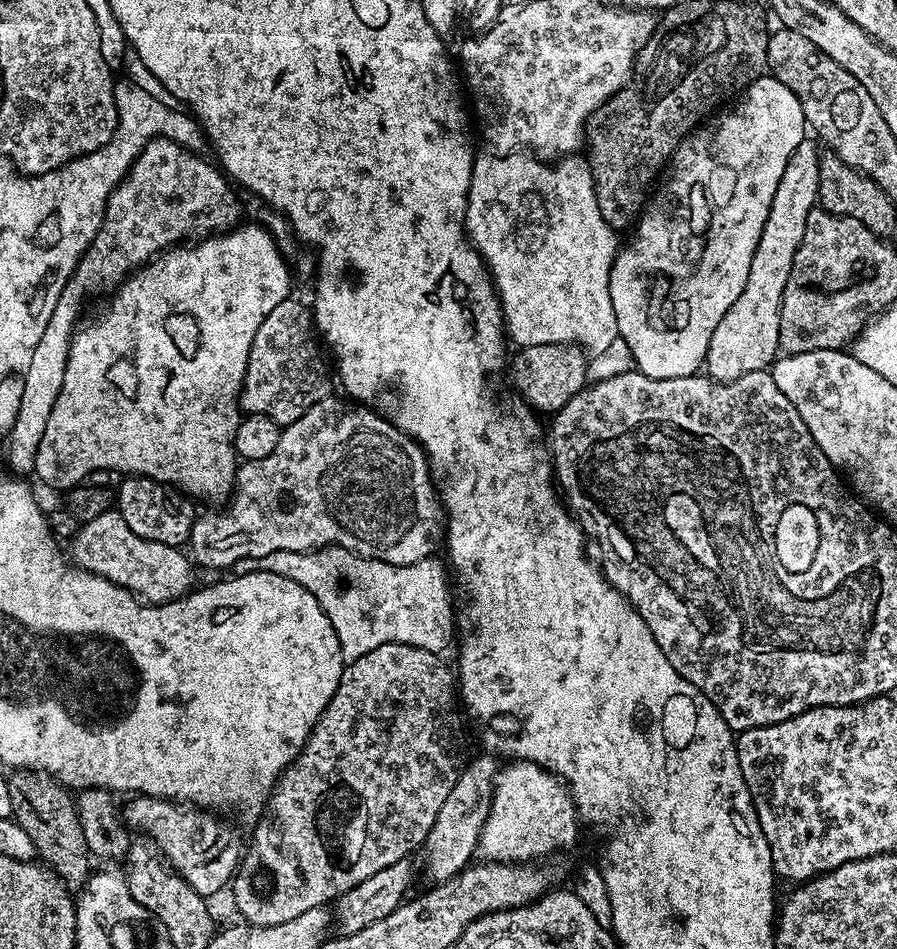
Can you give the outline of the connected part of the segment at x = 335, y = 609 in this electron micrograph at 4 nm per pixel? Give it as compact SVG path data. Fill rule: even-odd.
M329 546L311 552L278 550L262 557L258 568L261 572L290 578L318 598L318 606L322 606L326 618L330 618L330 626L334 626L334 634L338 634L340 653L345 661L349 661L362 658L362 654L370 654L370 650L378 650L378 646L387 644L409 644L437 654L443 653L448 635L454 632L454 608L452 612L452 604L448 601L449 573L438 561L429 558L406 566L394 566L381 560L371 560L369 556L359 556L356 552L347 552L344 548Z

